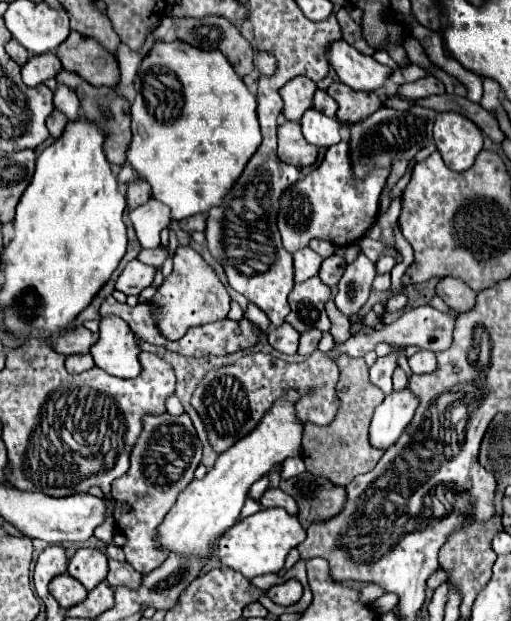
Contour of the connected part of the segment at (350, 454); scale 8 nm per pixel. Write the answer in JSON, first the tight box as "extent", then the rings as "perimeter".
{"extent":[302,355,384,485],"perimeter":[[[338,355],[336,365],[340,367],[340,381],[336,385],[342,401],[334,421],[326,427],[316,423],[304,423],[302,437],[302,459],[312,475],[324,475],[336,485],[348,485],[356,475],[368,473],[376,467],[382,451],[376,451],[368,443],[368,425],[376,405],[384,401],[384,393],[368,381],[368,367],[364,359],[352,359],[350,355]]]}

